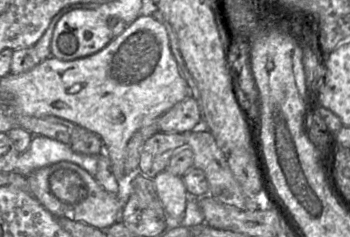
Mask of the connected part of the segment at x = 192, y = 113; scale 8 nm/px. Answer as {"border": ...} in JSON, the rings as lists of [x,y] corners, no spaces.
{"border":[[[189,96],[157,119],[158,132],[191,132],[201,119],[199,104],[193,97]]]}

